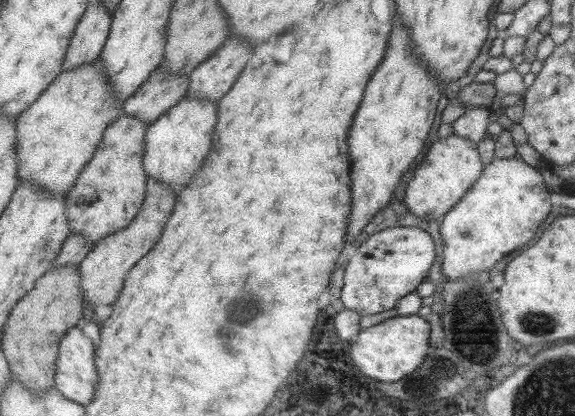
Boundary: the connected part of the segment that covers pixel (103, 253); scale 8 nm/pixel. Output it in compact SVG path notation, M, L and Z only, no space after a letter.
M150 178L147 187L147 199L135 220L127 228L105 237L94 245L80 264L83 273L83 288L86 298L92 303L92 307L98 303L110 306L116 303L116 299L124 287L128 271L144 255L148 255L154 249L154 245L158 243L158 239L162 237L164 227L166 227L166 223L174 211L174 205L176 205L174 189L158 179Z

